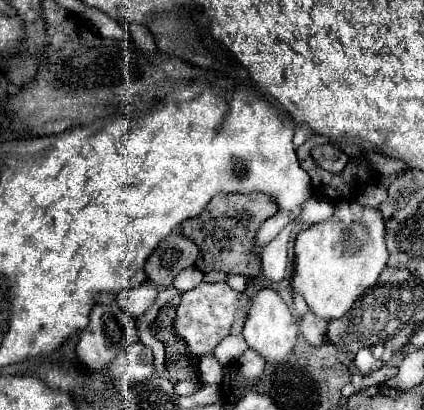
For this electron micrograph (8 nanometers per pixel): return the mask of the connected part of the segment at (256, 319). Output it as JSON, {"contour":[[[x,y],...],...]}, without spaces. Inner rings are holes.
{"contour":[[[265,288],[265,290],[259,290],[251,298],[251,306],[249,306],[247,320],[245,320],[241,334],[243,334],[245,342],[249,344],[249,348],[255,350],[257,354],[261,354],[267,362],[283,362],[297,344],[299,328],[295,324],[295,318],[289,312],[285,300],[275,290]]]}

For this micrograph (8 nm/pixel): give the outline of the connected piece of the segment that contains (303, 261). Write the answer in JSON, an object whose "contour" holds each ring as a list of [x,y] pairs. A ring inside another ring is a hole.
{"contour":[[[357,202],[335,206],[333,218],[301,230],[295,240],[293,290],[301,292],[307,306],[325,320],[341,318],[353,302],[371,286],[387,264],[385,224],[377,208],[365,208]]]}

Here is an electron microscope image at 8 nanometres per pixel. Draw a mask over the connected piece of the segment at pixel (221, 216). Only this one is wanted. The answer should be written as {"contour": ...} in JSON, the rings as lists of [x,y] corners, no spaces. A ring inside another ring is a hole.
{"contour":[[[261,192],[215,196],[197,218],[189,218],[181,224],[181,232],[199,246],[197,268],[201,272],[221,270],[225,274],[257,278],[261,274],[261,260],[257,258],[259,248],[255,244],[255,234],[267,218],[277,214],[277,210],[279,206],[275,200]]]}

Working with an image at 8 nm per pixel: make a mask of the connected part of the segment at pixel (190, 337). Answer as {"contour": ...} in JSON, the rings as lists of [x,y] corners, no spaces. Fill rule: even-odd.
{"contour":[[[201,282],[197,288],[181,296],[181,304],[175,316],[175,330],[179,336],[183,336],[193,356],[203,356],[213,352],[213,348],[227,336],[235,320],[237,306],[239,306],[239,298],[225,282],[219,282],[219,284]]]}

